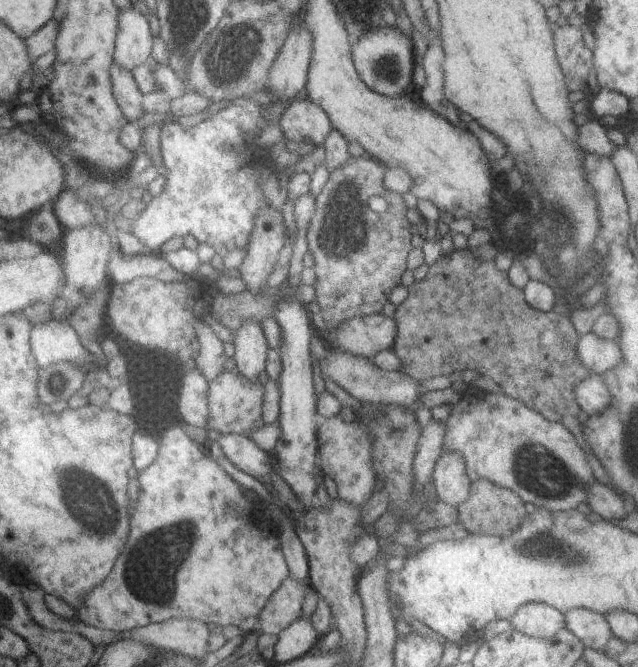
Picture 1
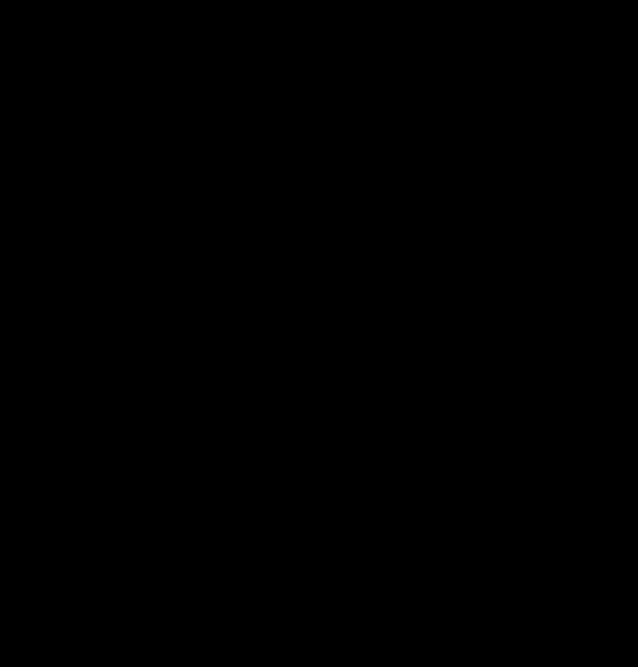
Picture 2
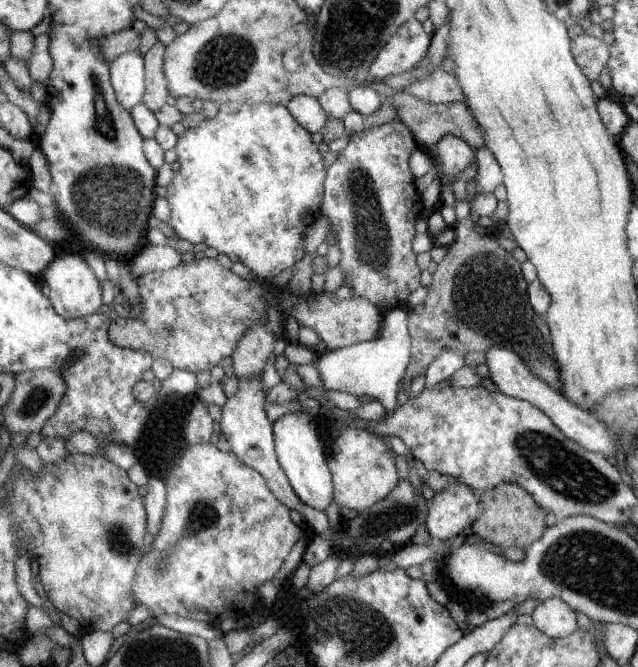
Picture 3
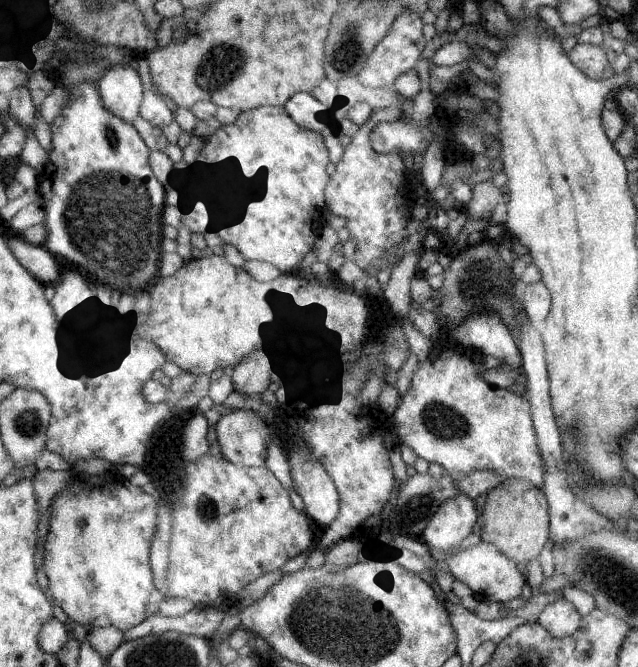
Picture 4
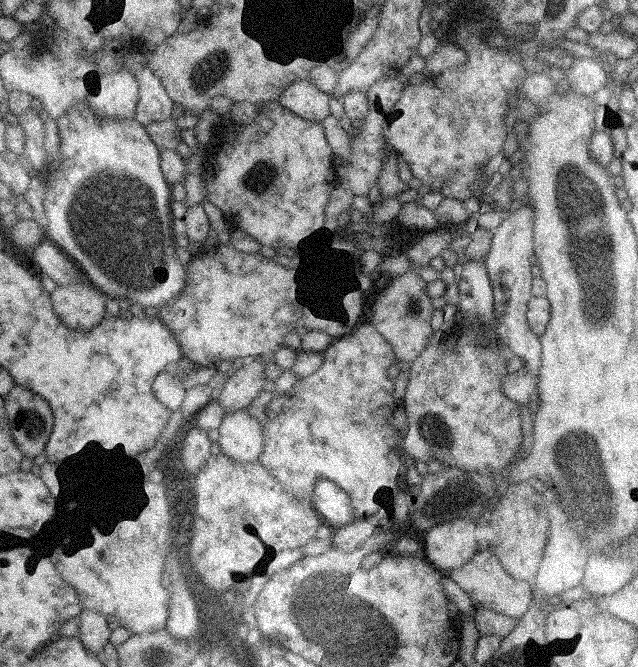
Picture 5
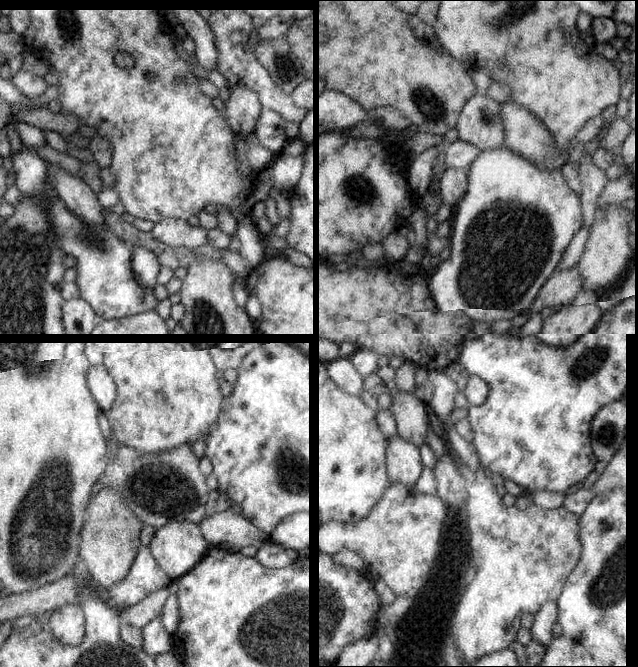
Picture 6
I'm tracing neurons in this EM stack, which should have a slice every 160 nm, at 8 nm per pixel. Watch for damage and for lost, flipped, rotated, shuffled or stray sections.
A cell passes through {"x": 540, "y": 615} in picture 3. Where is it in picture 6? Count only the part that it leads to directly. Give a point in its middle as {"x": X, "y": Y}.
{"x": 69, "y": 623}

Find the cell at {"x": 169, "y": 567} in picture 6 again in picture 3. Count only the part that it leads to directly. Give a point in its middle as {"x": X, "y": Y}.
{"x": 452, "y": 511}

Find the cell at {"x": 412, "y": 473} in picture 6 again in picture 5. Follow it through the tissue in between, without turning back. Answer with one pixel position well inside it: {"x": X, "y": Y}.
{"x": 240, "y": 436}

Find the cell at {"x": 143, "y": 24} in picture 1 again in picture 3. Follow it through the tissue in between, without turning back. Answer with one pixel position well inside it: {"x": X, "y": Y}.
{"x": 127, "y": 72}

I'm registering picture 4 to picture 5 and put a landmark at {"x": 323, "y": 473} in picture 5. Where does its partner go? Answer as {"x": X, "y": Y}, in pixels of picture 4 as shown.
{"x": 320, "y": 483}

